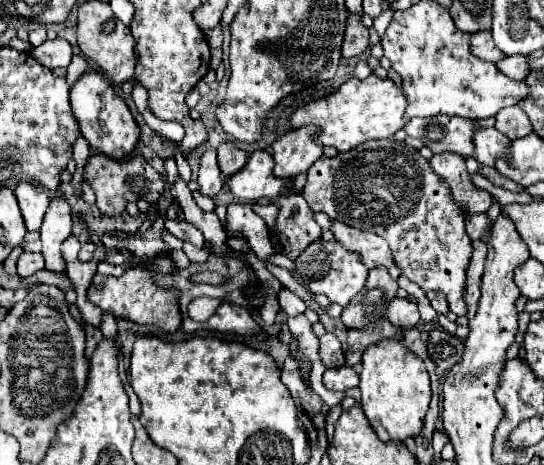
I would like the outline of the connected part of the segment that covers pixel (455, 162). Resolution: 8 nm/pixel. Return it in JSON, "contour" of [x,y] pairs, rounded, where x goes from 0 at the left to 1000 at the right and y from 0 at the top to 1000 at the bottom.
{"contour":[[[798,331],[790,340],[790,357],[827,396],[831,426],[857,452],[857,460],[893,456],[901,447],[904,417],[868,396],[868,383],[857,366],[857,340],[846,331]]]}

